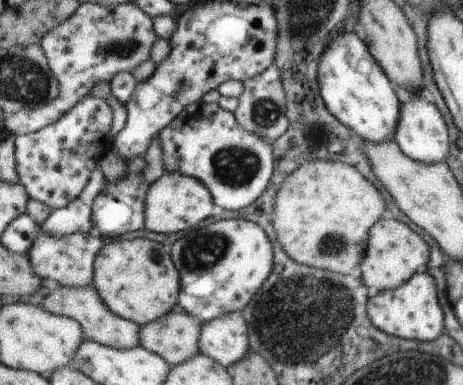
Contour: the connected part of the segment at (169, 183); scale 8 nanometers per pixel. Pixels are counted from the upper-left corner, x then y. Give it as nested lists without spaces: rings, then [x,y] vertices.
[[[164,172],[149,190],[145,210],[147,216],[145,228],[164,234],[172,234],[172,232],[185,234],[195,230],[196,226],[204,222],[206,218],[210,218],[215,206],[215,198],[211,190],[201,180],[184,173]]]

